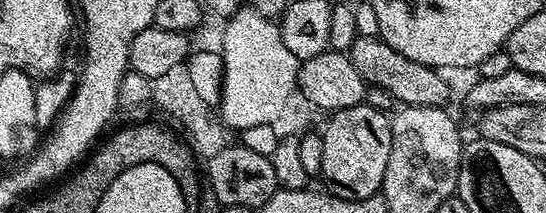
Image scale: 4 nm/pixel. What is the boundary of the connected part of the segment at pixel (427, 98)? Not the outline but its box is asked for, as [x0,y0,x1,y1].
[348,35,450,108]

